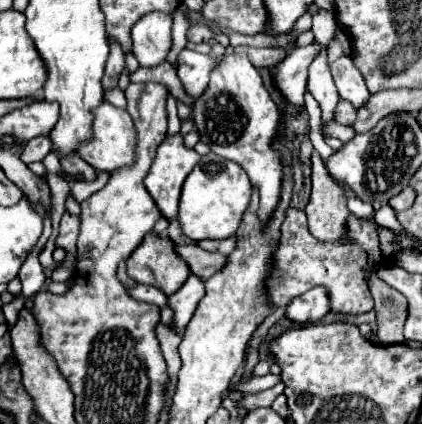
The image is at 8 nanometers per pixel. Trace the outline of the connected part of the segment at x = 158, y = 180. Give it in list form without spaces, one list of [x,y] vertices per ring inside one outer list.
[[[181,134],[165,138],[157,148],[151,170],[145,176],[145,188],[153,196],[157,208],[161,210],[161,216],[169,222],[177,218],[181,186],[199,158],[201,156],[195,150],[183,146]]]

